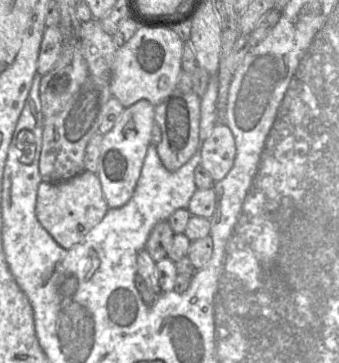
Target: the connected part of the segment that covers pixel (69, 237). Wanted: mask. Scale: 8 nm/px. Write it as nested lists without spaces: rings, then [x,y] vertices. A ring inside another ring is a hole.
[[[85,170],[60,183],[42,181],[38,187],[35,215],[42,227],[64,249],[70,249],[80,243],[108,210],[100,180],[94,172]]]

